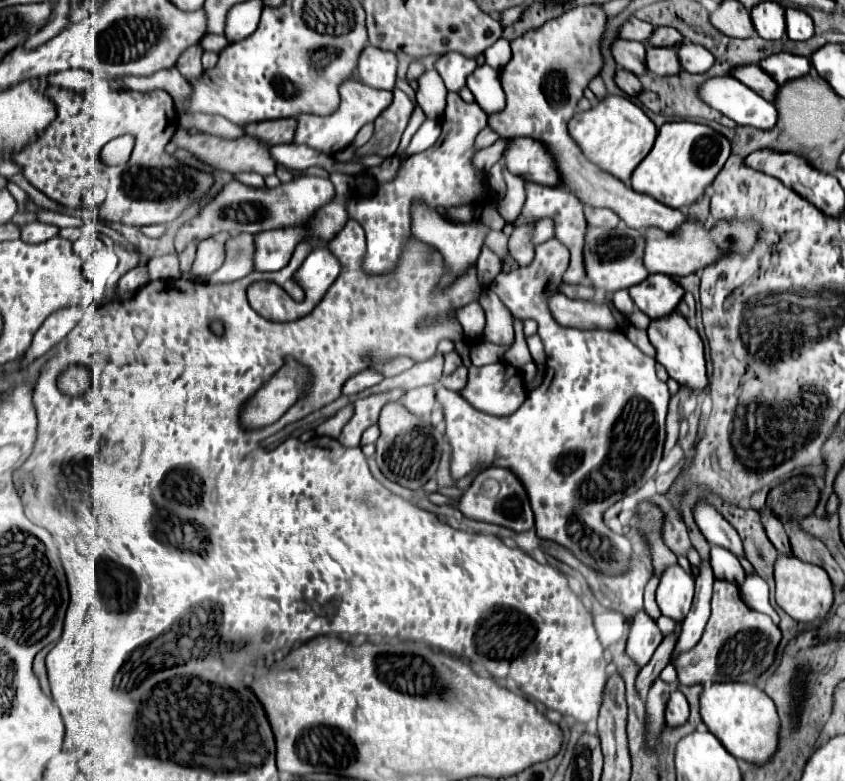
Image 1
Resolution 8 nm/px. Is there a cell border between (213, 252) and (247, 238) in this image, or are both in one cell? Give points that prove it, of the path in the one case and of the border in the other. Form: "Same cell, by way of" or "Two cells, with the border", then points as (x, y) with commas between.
Two cells, with the border (203, 280), (210, 277), (215, 271), (218, 271), (220, 266), (223, 266), (225, 243), (230, 234)

